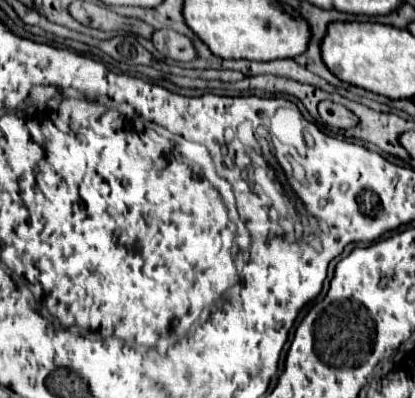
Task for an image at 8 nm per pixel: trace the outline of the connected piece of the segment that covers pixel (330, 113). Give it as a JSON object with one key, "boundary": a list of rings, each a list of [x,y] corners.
{"boundary":[[[322,100],[318,104],[318,112],[320,112],[320,118],[334,128],[352,128],[358,122],[358,118],[348,108],[334,104],[330,100]]]}

